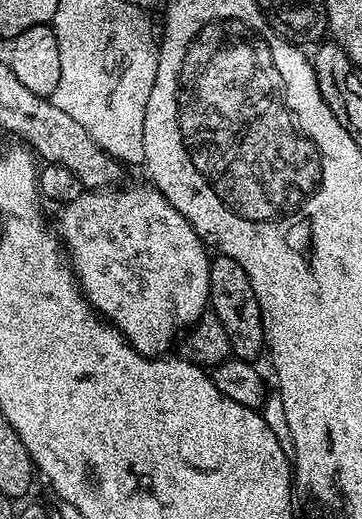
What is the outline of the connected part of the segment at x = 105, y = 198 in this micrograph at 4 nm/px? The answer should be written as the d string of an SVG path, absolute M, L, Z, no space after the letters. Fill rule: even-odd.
M144 183L82 191L58 211L61 213L57 216L57 224L55 220L55 231L90 308L117 328L140 356L161 358L172 349L169 348L172 344L174 347L179 334L209 308L211 256L191 222L187 222L152 183Z

